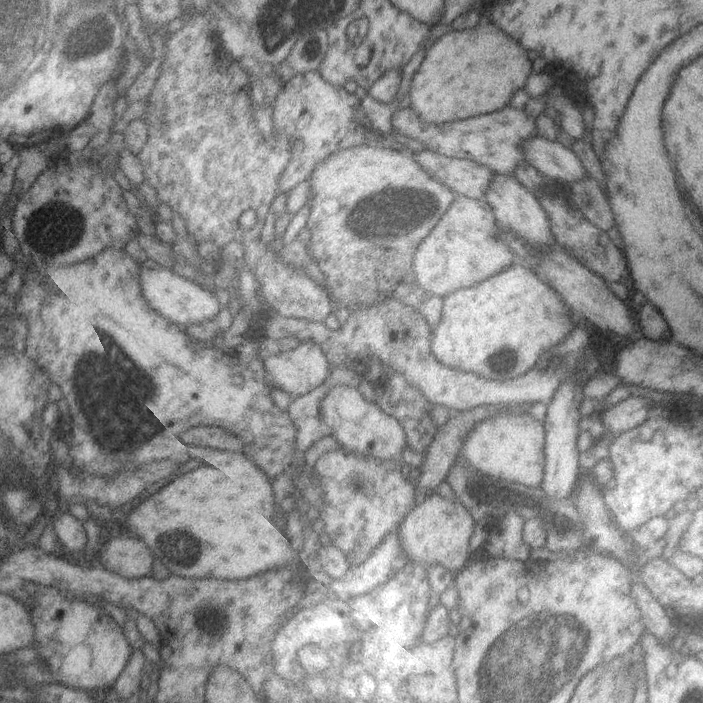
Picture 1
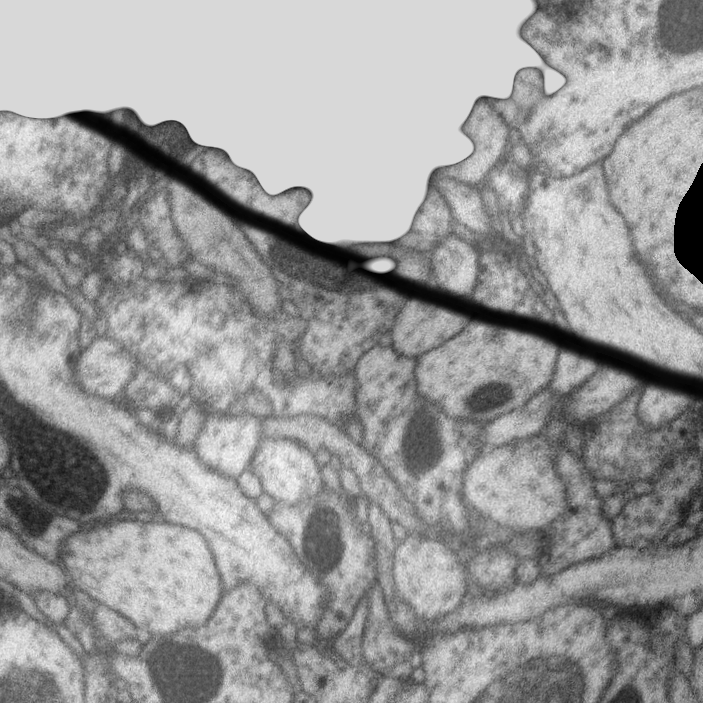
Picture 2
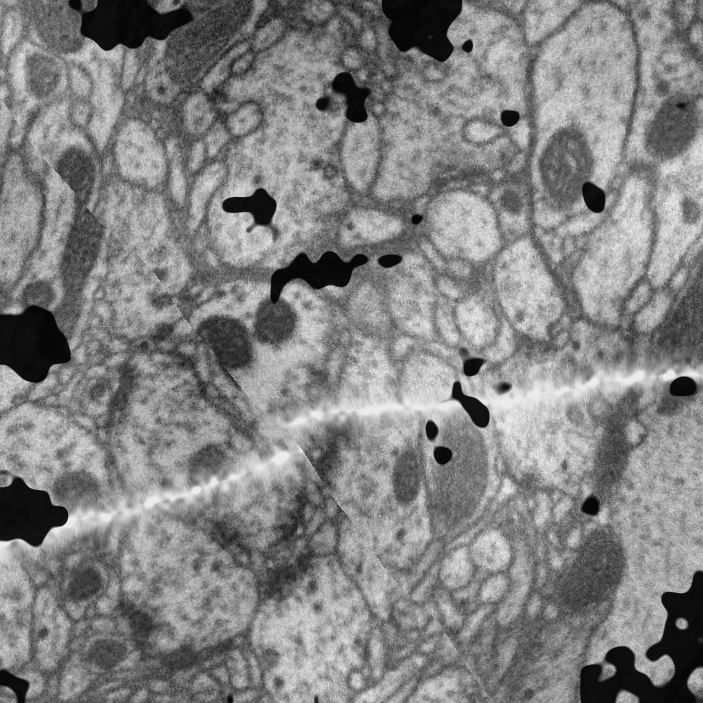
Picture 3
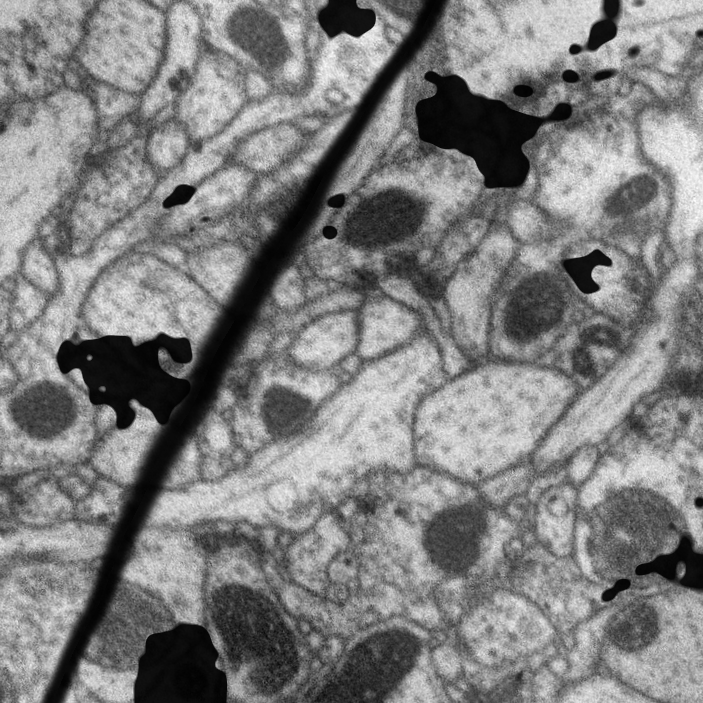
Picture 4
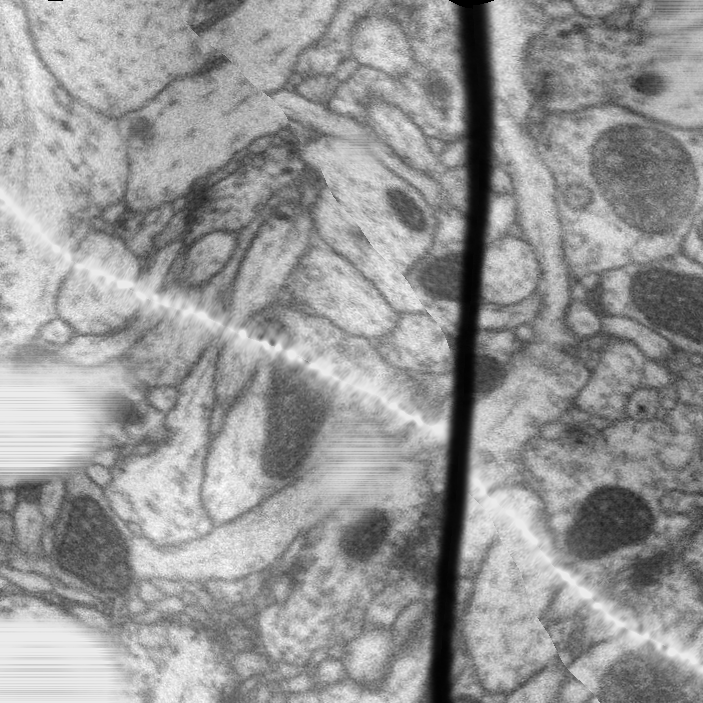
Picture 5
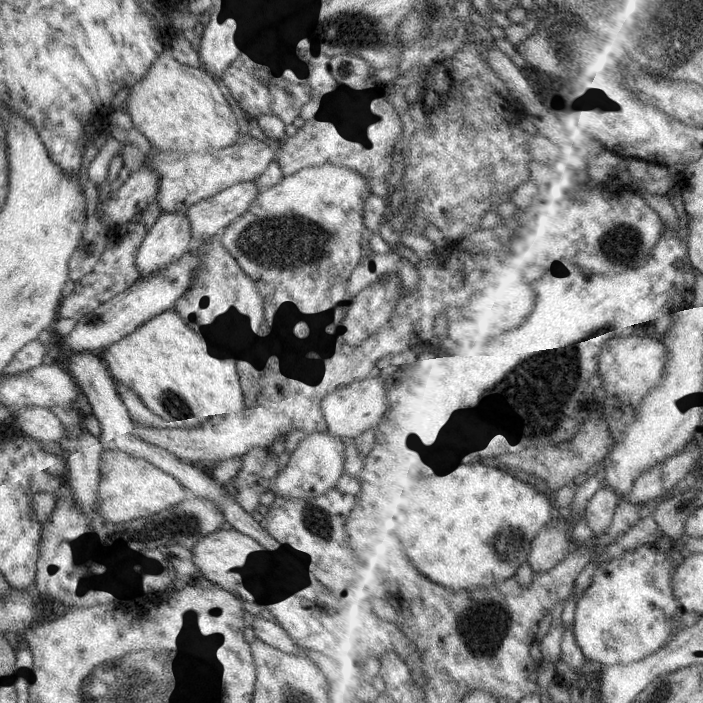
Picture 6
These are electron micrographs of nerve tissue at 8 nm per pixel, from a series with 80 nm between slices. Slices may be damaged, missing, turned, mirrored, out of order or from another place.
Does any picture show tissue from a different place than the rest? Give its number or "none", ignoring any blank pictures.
3

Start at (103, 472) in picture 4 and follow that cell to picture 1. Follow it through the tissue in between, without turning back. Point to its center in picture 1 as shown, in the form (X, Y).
(514, 448)

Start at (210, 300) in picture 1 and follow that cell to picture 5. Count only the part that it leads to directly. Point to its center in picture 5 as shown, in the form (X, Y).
(366, 658)

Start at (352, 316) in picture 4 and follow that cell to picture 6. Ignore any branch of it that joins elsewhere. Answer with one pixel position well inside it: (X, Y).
(318, 465)

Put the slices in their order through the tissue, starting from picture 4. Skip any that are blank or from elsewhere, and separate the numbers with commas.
4, 5, 2, 6, 1

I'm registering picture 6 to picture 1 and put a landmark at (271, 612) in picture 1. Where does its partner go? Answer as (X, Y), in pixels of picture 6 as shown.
(430, 630)

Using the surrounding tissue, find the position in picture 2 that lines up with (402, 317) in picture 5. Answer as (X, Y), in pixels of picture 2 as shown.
(414, 365)

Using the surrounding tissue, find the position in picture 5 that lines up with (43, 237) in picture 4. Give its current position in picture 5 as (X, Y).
(273, 135)

